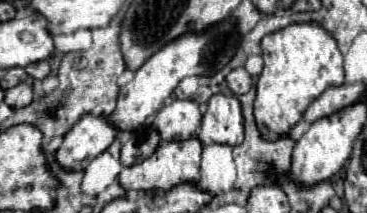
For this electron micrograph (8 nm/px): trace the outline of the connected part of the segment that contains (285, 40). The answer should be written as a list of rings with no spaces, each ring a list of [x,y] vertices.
[[[292,23],[262,39],[264,71],[256,83],[254,117],[262,133],[270,137],[282,137],[288,129],[302,119],[306,107],[320,97],[328,87],[344,83],[344,55],[338,49],[336,39],[320,23]]]

